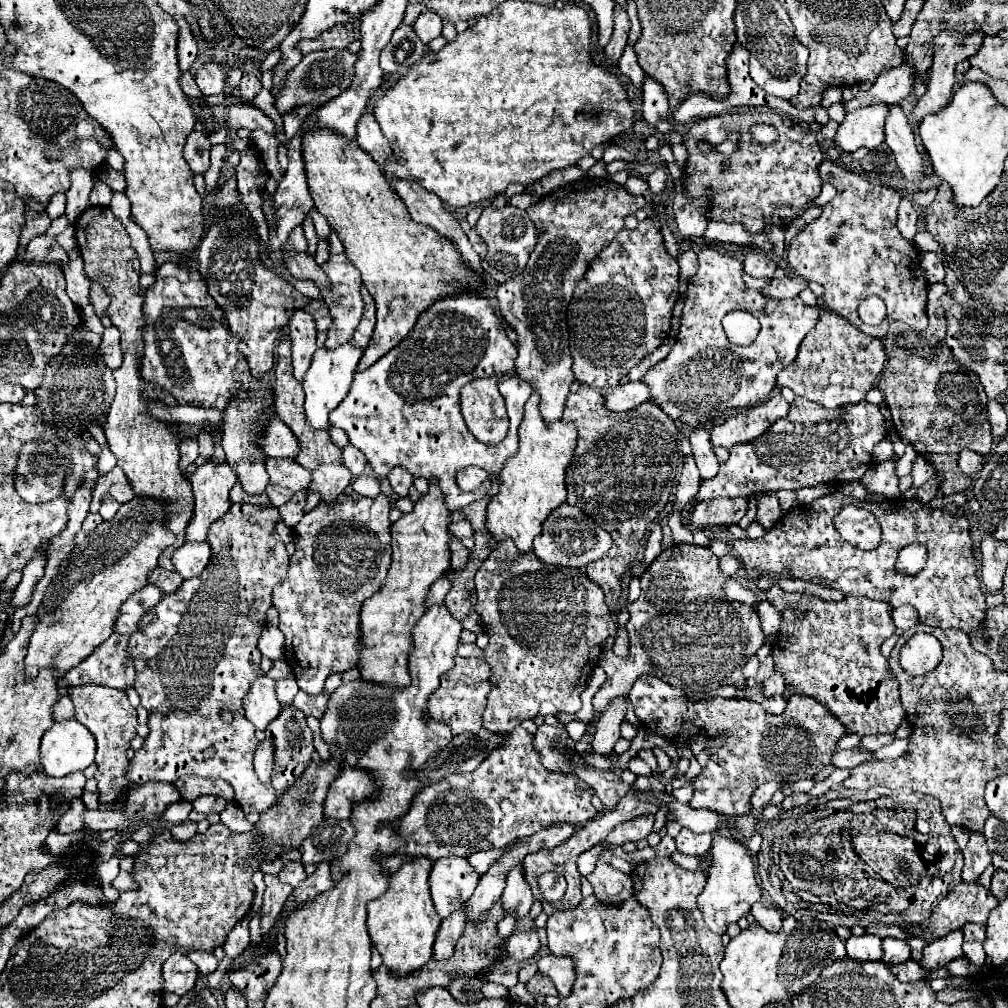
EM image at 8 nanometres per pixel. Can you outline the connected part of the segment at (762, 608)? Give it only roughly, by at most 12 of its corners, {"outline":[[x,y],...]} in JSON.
{"outline":[[772,604],[758,606],[760,626],[768,638],[780,628],[780,614]]}

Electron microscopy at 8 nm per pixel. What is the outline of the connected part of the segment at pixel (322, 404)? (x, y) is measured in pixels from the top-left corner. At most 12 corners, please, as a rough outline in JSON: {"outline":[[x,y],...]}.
{"outline":[[316,350],[302,382],[306,420],[330,428],[362,350]]}

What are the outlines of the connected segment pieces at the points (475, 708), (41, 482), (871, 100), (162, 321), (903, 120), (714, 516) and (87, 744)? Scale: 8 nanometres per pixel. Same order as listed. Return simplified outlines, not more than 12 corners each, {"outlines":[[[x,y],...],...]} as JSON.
{"outlines":[[[454,656],[426,714],[478,732],[490,692],[482,658]],[[60,440],[22,446],[14,486],[22,500],[60,496],[72,460]],[[910,64],[882,72],[874,86],[844,102],[846,112],[900,104],[914,88]],[[158,268],[142,376],[224,412],[250,368],[200,272]],[[900,106],[886,116],[886,144],[904,178],[924,174],[912,128]],[[746,498],[702,500],[688,524],[732,526],[746,514]],[[76,720],[56,722],[40,746],[48,776],[94,762],[94,736]]]}

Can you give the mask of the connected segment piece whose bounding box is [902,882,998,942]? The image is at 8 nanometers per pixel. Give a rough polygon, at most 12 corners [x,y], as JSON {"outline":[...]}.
{"outline":[[958,884],[920,926],[934,940],[966,922],[986,924],[998,906],[990,890]]}

